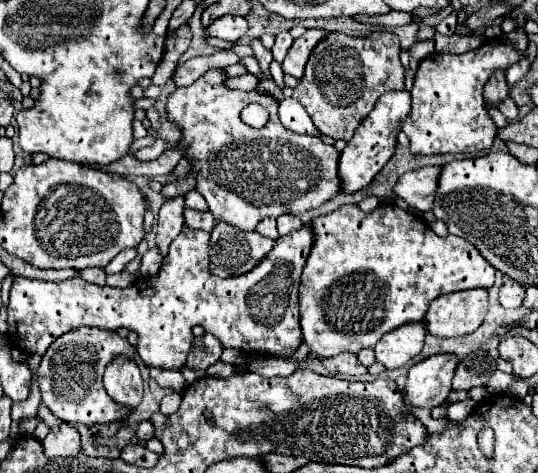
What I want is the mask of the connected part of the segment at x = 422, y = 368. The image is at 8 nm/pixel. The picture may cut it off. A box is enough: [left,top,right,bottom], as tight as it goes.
[405,354,457,408]

